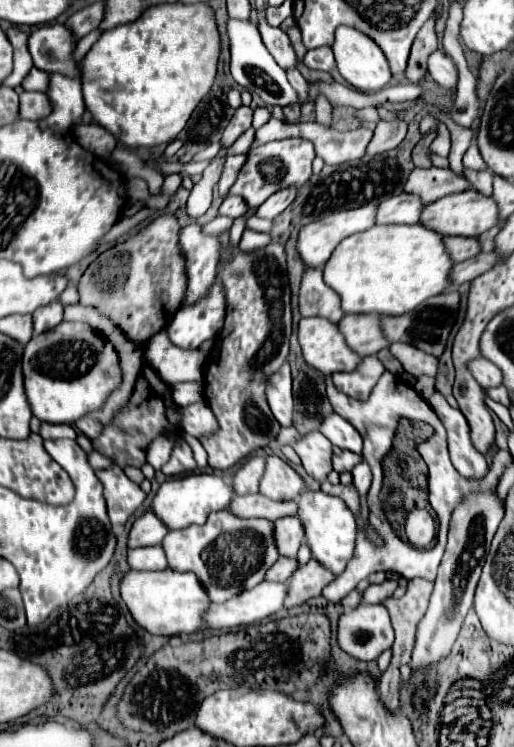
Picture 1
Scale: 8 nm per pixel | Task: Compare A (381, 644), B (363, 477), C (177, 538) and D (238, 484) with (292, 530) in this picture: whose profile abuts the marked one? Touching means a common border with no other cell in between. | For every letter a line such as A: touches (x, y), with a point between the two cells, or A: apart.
A: apart
B: apart
C: touches (274, 540)
D: apart

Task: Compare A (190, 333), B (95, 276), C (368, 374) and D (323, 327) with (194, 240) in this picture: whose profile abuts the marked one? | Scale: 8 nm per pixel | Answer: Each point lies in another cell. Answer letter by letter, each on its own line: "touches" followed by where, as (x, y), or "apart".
A: touches (201, 297)
B: touches (183, 266)
C: apart
D: apart

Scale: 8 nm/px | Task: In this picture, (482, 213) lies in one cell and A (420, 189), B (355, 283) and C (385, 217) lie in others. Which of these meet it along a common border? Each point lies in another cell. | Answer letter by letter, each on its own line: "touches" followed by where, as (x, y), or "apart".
A: touches (447, 194)
B: touches (430, 228)
C: touches (421, 213)

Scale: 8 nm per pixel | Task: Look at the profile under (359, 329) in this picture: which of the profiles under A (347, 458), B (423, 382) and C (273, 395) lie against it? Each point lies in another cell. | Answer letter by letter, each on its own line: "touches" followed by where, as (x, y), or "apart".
A: apart
B: apart
C: apart

